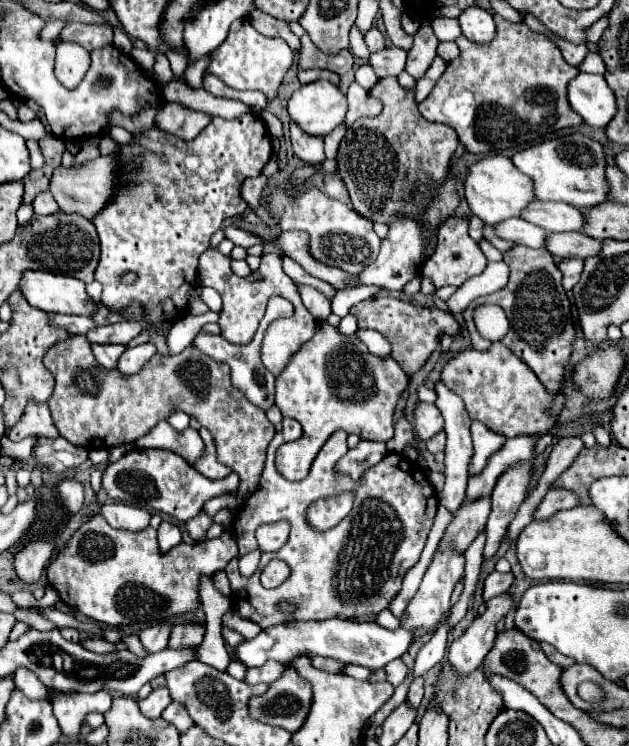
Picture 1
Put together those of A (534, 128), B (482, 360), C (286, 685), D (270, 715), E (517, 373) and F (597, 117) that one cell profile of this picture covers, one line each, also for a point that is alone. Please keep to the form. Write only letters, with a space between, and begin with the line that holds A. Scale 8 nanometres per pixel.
A
B E
C D
F

